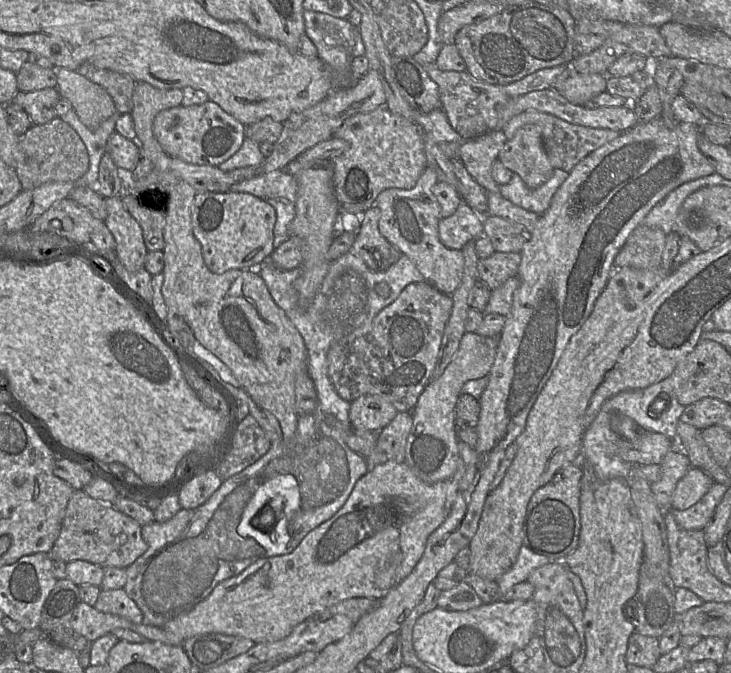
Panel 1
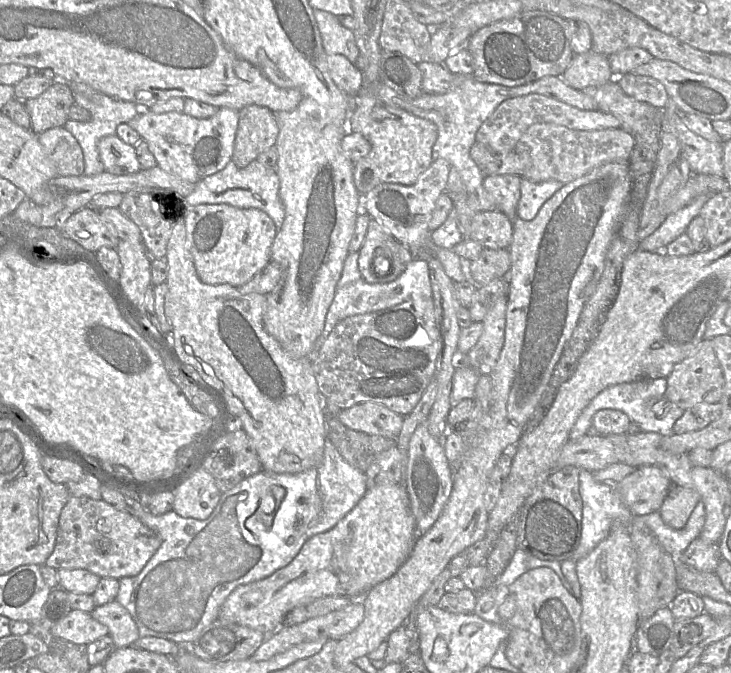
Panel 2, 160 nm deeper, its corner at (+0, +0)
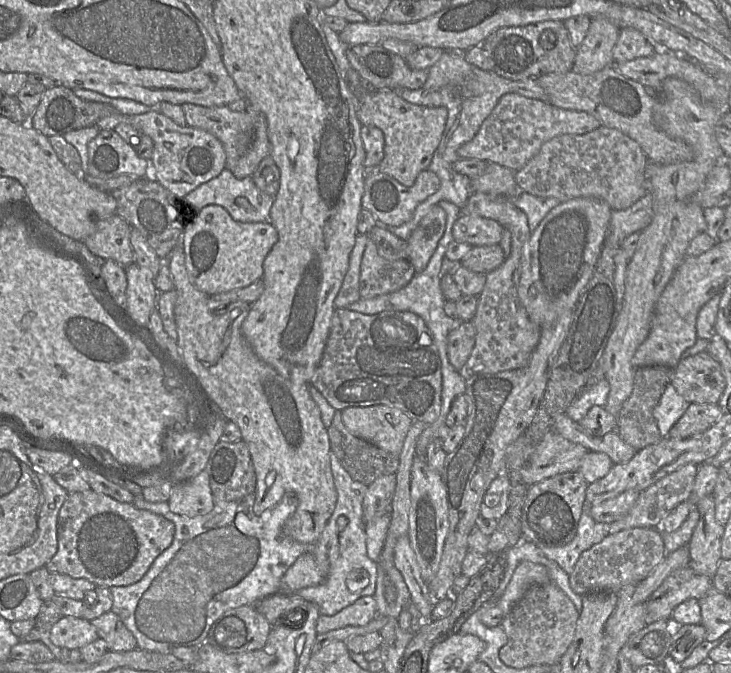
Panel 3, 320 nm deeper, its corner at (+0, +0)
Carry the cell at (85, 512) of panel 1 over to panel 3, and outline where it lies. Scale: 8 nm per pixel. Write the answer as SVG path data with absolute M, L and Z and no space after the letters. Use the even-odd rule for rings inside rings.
M93 490L70 493L58 515L58 549L45 565L49 573L87 579L96 587L128 586L141 580L154 560L172 543L174 524Z

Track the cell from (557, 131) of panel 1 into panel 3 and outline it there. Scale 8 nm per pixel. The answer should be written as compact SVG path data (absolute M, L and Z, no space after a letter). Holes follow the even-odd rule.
M600 126L581 135L563 134L545 142L539 152L527 164L515 172L519 191L540 198L557 198L560 203L568 200L589 197L603 200L613 211L629 208L649 192L646 169L649 159L640 145L617 129Z

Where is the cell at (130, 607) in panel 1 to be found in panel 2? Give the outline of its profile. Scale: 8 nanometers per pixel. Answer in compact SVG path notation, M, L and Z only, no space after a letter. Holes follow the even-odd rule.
M116 599L95 607L91 615L108 628L115 648L134 646L140 638L138 627L131 614Z

